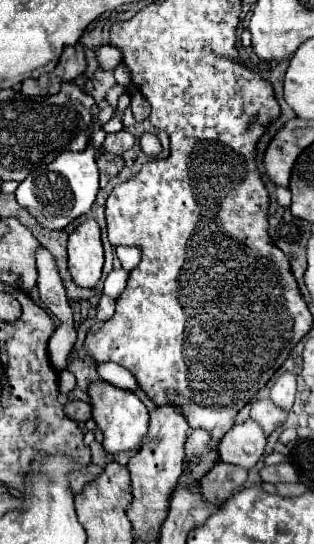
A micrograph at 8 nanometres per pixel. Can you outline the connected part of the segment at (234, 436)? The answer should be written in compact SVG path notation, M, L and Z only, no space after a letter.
M249 418L243 424L235 424L221 438L219 458L229 464L251 468L261 460L265 444L267 444L267 436L263 428L253 418Z

